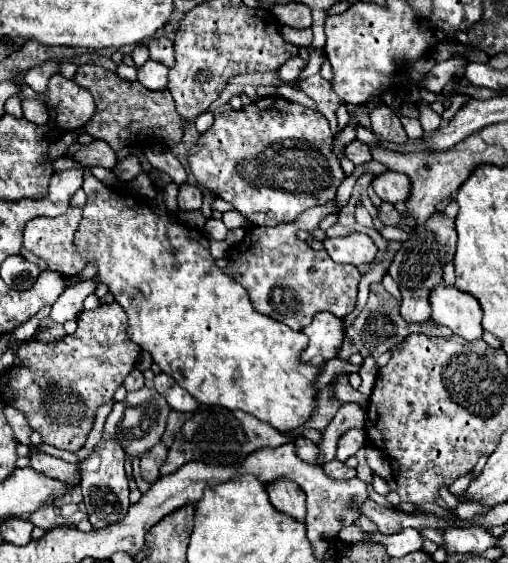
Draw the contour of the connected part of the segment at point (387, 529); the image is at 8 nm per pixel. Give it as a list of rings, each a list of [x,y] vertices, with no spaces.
[[[366,500],[362,502],[362,508],[360,508],[360,514],[370,518],[378,530],[382,534],[396,534],[396,532],[402,532],[406,528],[416,528],[416,530],[422,530],[422,528],[446,528],[446,526],[454,526],[434,514],[428,514],[428,512],[422,512],[422,514],[406,514],[406,512],[400,512],[400,510],[392,510],[392,508],[384,508],[384,506],[378,506],[374,500]]]

